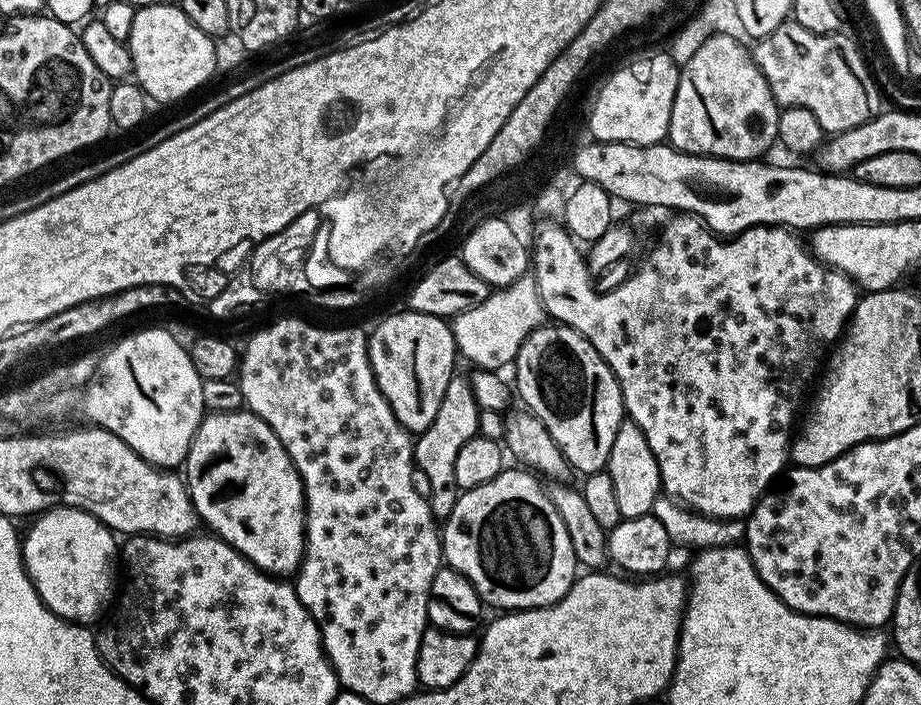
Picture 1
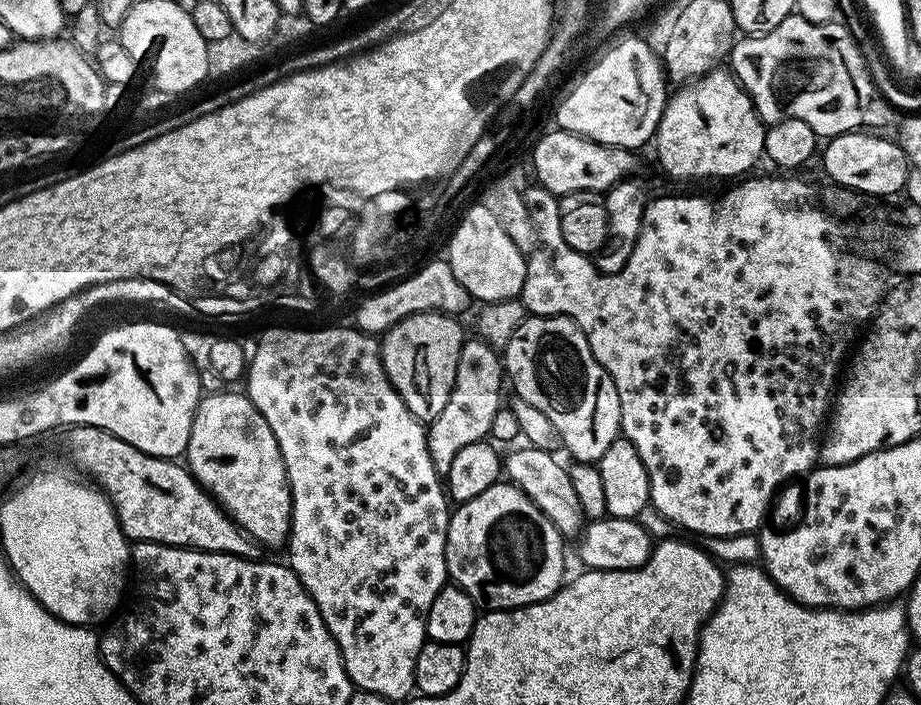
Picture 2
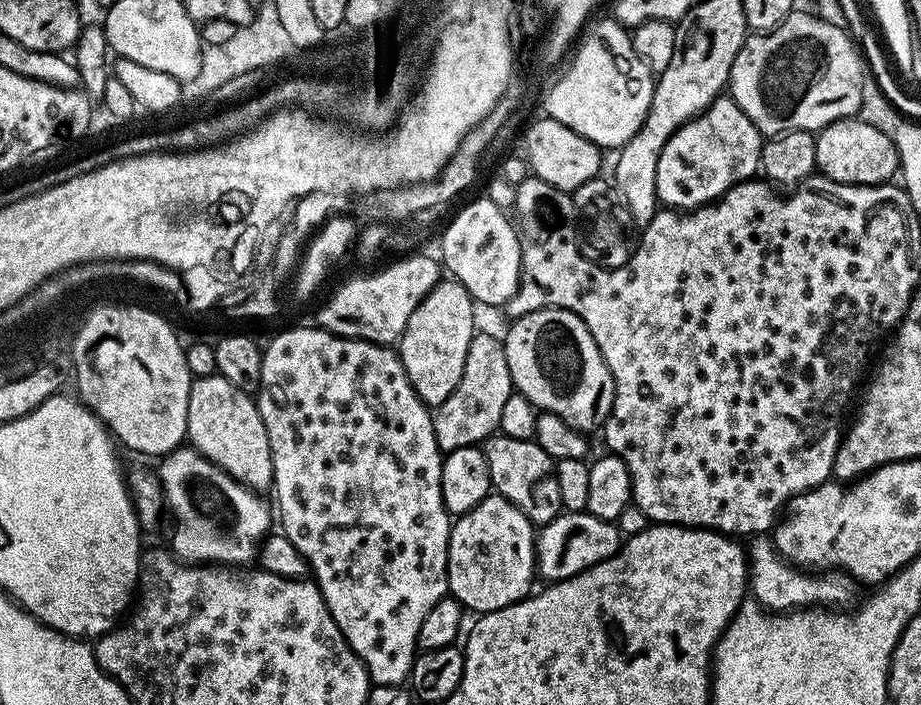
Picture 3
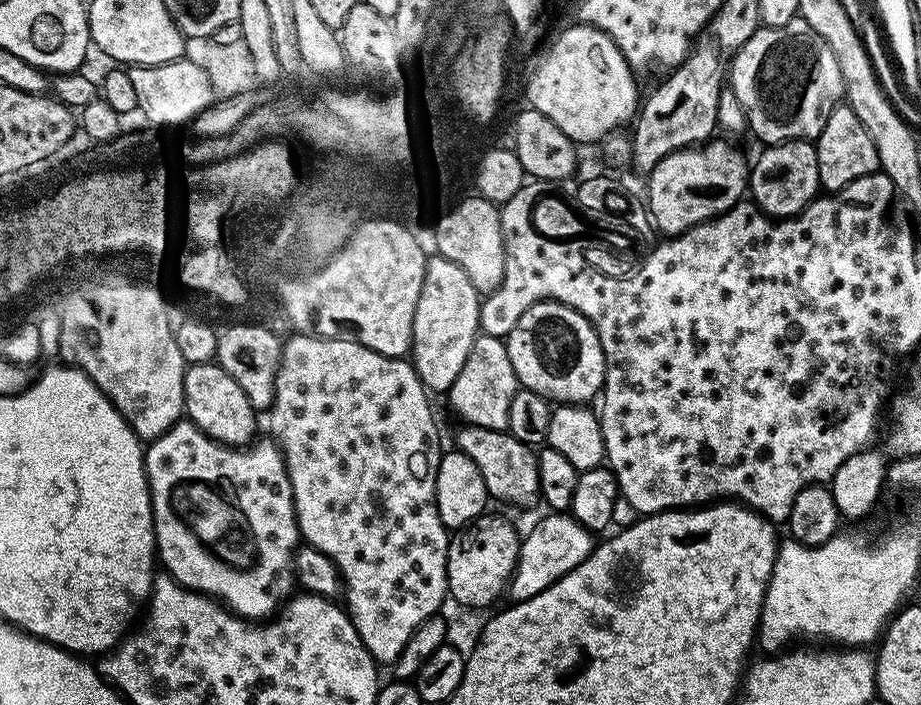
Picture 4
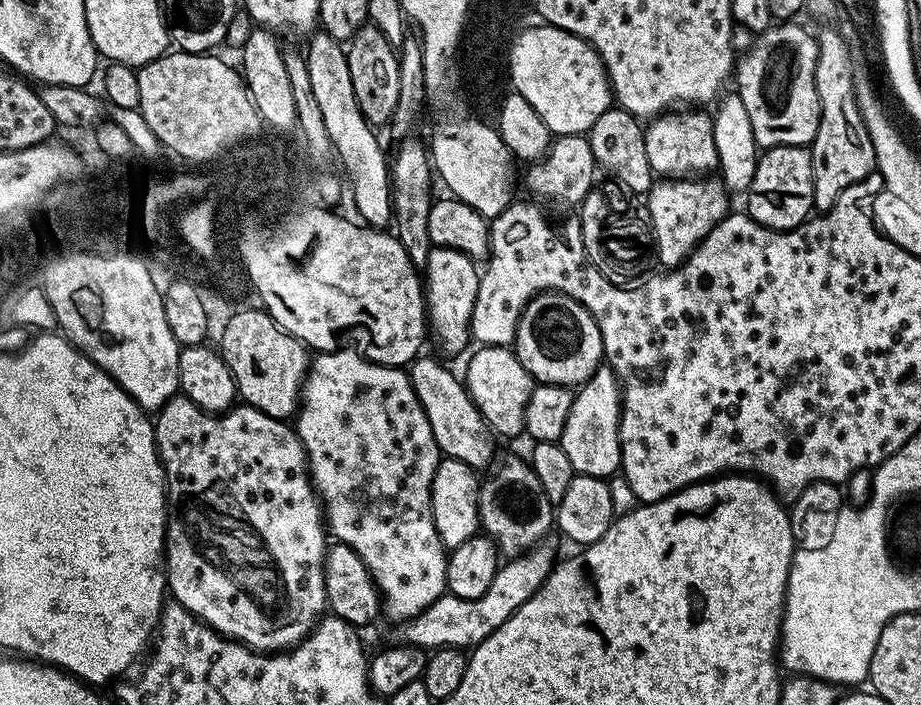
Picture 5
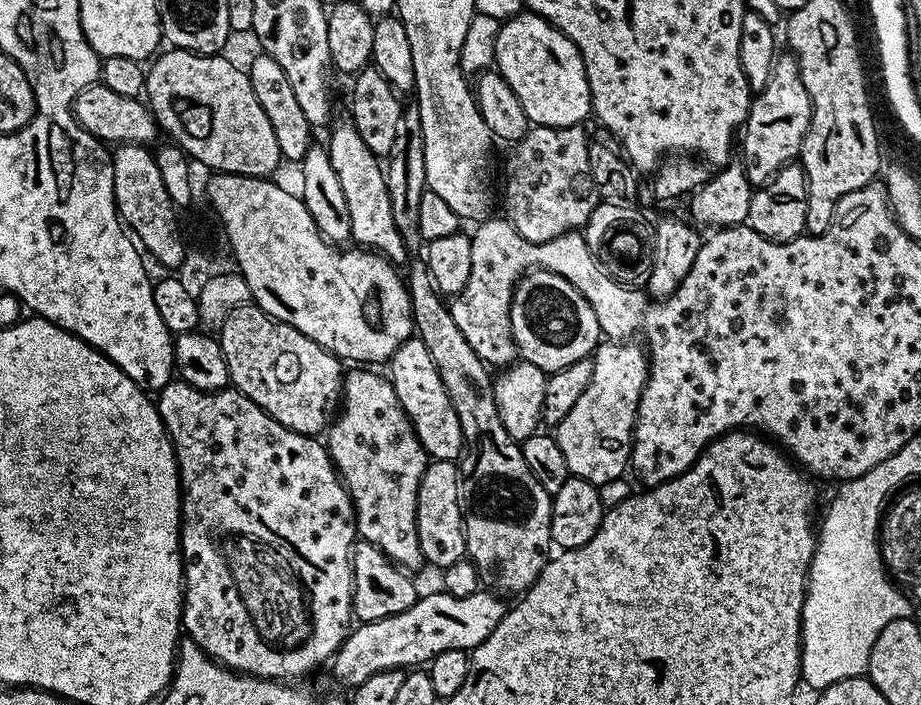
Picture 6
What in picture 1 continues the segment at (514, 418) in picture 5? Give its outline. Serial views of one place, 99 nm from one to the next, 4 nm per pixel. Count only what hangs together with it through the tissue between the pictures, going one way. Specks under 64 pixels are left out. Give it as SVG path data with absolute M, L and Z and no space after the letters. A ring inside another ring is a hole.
M453 375L452 381L446 386L446 394L442 394L442 406L438 406L438 414L434 414L434 422L430 422L428 429L419 433L414 440L414 464L422 476L422 471L424 471L424 476L428 479L429 489L427 488L427 491L430 493L432 513L437 518L447 518L454 510L458 495L454 478L454 461L458 459L458 450L462 450L462 446L466 446L466 442L473 440L480 431L480 413L482 411L480 403L474 398L471 379L467 375L465 377L460 375Z

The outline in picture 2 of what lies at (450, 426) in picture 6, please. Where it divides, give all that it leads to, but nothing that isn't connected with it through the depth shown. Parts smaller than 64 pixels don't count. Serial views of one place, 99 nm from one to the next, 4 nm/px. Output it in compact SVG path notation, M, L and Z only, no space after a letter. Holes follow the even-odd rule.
M531 446L516 448L509 456L505 455L502 460L502 472L505 477L524 493L554 522L554 526L565 538L579 537L585 523L586 517L582 506L578 506L578 494L570 483L570 474L565 465L560 465L553 453L546 450L538 450Z

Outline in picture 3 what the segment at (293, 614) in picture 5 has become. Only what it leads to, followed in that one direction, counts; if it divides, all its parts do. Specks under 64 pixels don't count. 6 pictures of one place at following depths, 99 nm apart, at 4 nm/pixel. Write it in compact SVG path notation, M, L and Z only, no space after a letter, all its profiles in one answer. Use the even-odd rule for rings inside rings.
M181 446L168 453L159 461L158 479L164 491L164 503L167 511L172 512L172 545L170 551L177 560L186 564L201 566L248 566L257 559L258 549L265 536L269 535L271 524L274 524L274 512L263 500L263 495L233 480L226 470L210 462L198 449Z

